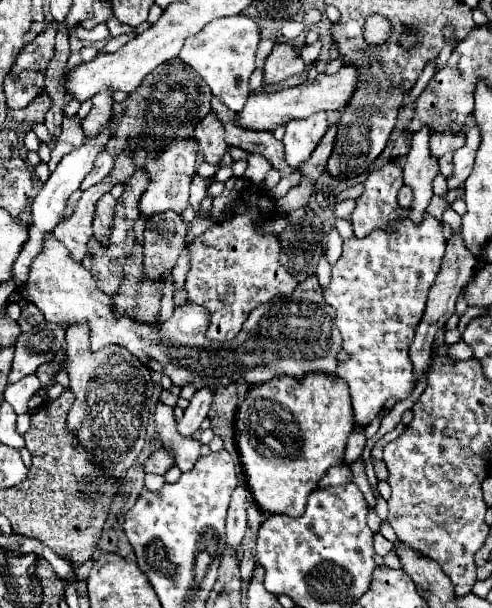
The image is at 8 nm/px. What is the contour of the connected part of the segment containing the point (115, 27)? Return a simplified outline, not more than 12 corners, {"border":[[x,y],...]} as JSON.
{"border":[[114,16],[104,24],[108,26],[110,36],[130,34],[134,28],[120,24]]}

